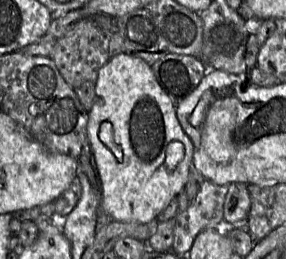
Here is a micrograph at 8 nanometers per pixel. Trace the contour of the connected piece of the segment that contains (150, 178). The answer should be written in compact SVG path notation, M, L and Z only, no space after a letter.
M130 54L115 55L100 68L95 81L95 99L88 111L87 138L90 142L100 178L101 208L113 221L150 223L175 199L187 183L193 159L193 143L182 129L176 114L176 103L157 81L151 66L144 60Z

